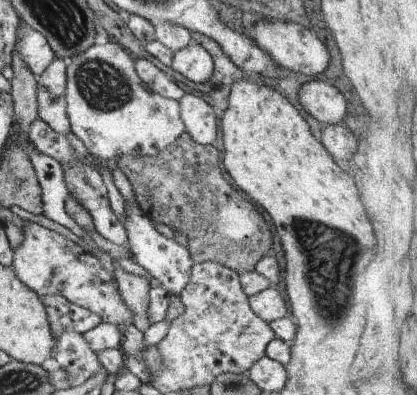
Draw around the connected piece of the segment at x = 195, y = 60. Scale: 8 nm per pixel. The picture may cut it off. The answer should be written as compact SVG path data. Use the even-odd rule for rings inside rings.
M191 42L185 48L174 52L172 67L193 82L207 82L213 74L214 62L203 46Z

